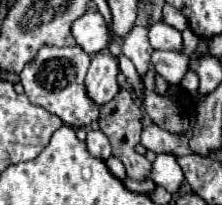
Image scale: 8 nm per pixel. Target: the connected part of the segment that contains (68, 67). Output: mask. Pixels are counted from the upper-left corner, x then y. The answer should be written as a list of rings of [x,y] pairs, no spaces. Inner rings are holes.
[[[43,46],[39,54],[33,58],[33,62],[29,62],[19,74],[29,102],[43,106],[45,110],[53,112],[55,116],[59,116],[65,124],[73,128],[93,124],[97,120],[99,106],[89,100],[89,96],[85,94],[85,84],[83,84],[87,68],[89,68],[89,60],[91,56],[85,54],[79,46],[71,46],[71,48]]]

